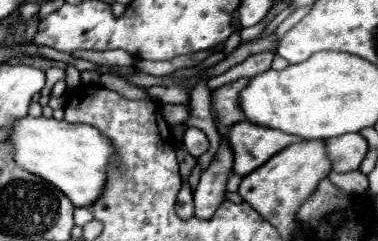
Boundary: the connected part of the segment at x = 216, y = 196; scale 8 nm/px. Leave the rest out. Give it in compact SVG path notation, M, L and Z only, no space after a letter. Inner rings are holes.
M222 138L222 146L214 158L214 162L208 166L206 172L200 176L200 184L194 192L194 216L200 220L212 218L216 208L226 198L226 182L232 170L232 152L226 140Z

